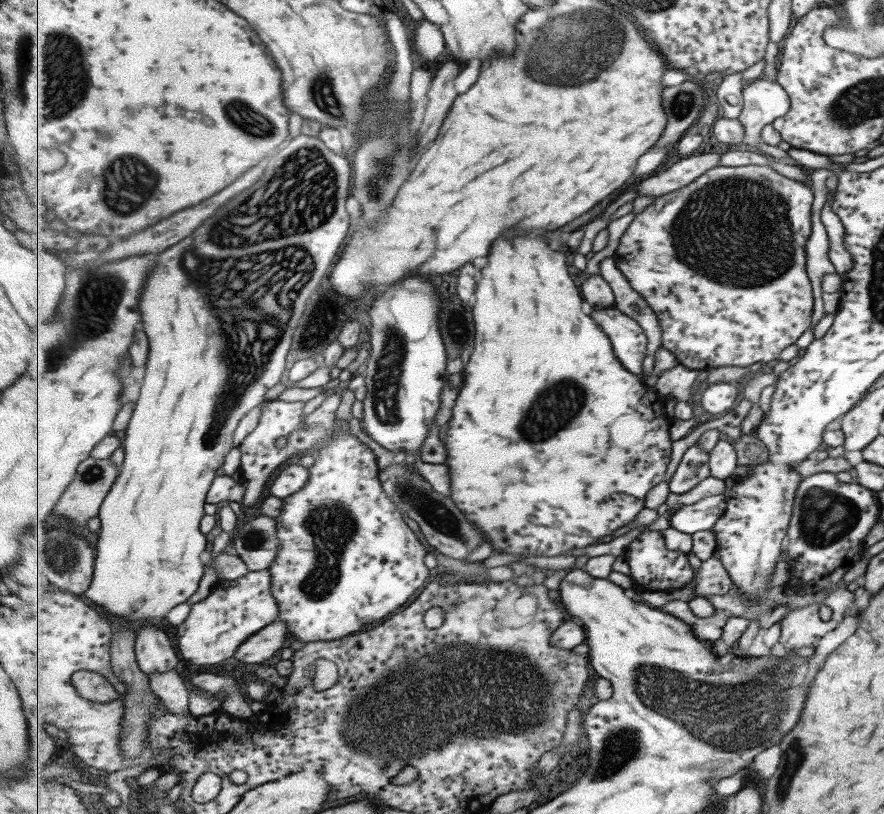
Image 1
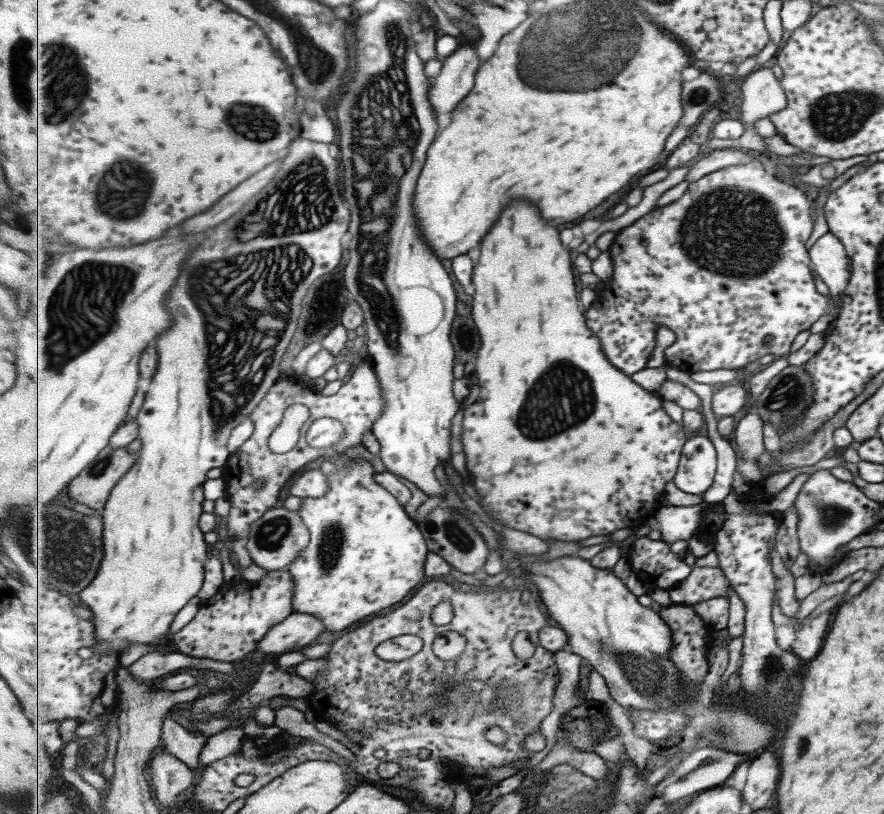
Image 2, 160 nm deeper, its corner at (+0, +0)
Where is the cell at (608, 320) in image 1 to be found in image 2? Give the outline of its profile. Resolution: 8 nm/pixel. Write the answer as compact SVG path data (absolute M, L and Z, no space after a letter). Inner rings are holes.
M761 159L717 170L697 182L690 183L685 193L676 201L663 207L655 206L649 213L618 233L615 242L608 250L614 262L614 273L607 282L603 282L603 288L597 292L595 302L587 312L587 326L602 340L603 350L611 364L629 376L649 366L650 358L658 342L660 326L666 326L678 334L676 343L666 350L667 362L687 373L698 368L736 370L744 368L747 364L751 364L767 354L773 354L775 358L786 357L792 352L791 347L798 332L808 330L817 318L821 318L825 313L831 313L833 309L838 309L838 306L840 308L842 303L842 300L837 300L837 298L823 298L813 288L811 270L809 270L810 258L807 258L808 250L805 250L805 240L811 234L811 226L813 224L809 218L809 202L807 202L805 194L801 190L797 190L795 183L794 185L787 184L780 180L776 174L769 174Z

